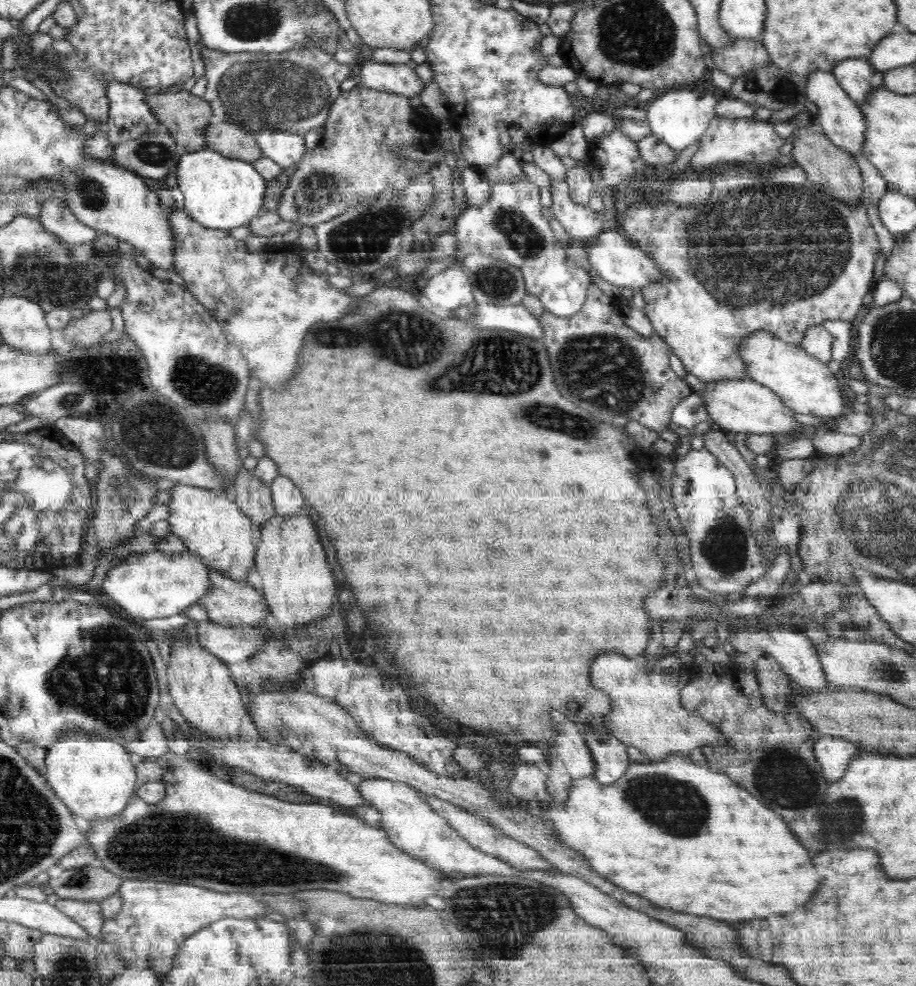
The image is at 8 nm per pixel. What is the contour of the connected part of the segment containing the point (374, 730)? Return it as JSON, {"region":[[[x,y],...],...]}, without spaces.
{"region":[[[336,656],[336,659],[316,659],[316,664],[312,661],[301,674],[300,680],[303,683],[302,691],[316,696],[320,696],[328,701],[332,701],[340,705],[344,710],[350,713],[350,716],[355,719],[357,725],[376,742],[381,745],[390,747],[394,750],[400,750],[408,753],[416,762],[425,765],[430,772],[438,774],[440,776],[462,776],[462,768],[458,766],[458,762],[454,760],[452,752],[456,746],[452,740],[448,740],[447,736],[442,734],[436,734],[436,732],[422,732],[422,726],[418,722],[418,714],[412,712],[408,708],[408,696],[406,692],[402,692],[396,684],[392,684],[390,680],[382,680],[378,676],[374,676],[372,670],[368,670],[366,665],[357,663],[353,659],[343,659],[342,657]]]}

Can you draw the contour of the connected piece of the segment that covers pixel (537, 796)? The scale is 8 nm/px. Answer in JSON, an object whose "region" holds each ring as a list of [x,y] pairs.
{"region":[[[521,760],[516,762],[515,766],[514,776],[508,780],[509,793],[506,792],[512,802],[516,803],[521,799],[552,802],[551,794],[545,787],[545,782],[548,781],[546,770]]]}

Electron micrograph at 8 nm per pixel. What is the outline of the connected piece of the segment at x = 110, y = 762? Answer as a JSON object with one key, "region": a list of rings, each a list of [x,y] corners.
{"region":[[[68,730],[58,734],[46,749],[48,784],[72,814],[90,823],[106,822],[128,806],[137,789],[137,774],[124,745],[106,736],[86,734],[84,730]]]}

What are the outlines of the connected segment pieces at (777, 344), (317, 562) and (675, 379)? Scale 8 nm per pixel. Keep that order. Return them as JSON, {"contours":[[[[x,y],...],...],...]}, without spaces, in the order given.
{"contours":[[[[762,330],[762,334],[749,334],[740,344],[742,360],[748,370],[748,378],[774,391],[786,406],[798,414],[812,416],[838,416],[844,408],[838,380],[827,363],[810,357],[802,347]]],[[[275,514],[267,519],[259,528],[259,544],[255,554],[256,568],[262,577],[262,593],[266,596],[266,606],[270,607],[270,615],[278,622],[280,631],[290,631],[291,628],[306,627],[316,619],[322,619],[328,614],[334,602],[336,586],[332,570],[326,562],[324,548],[318,542],[318,532],[312,520],[306,514],[290,516]]],[[[591,283],[587,299],[576,314],[571,315],[570,318],[562,318],[544,311],[540,316],[540,321],[550,366],[554,366],[552,368],[554,382],[558,382],[558,392],[564,398],[570,398],[570,402],[594,414],[598,412],[605,414],[606,417],[626,414],[624,418],[636,420],[654,432],[670,430],[669,424],[674,407],[690,395],[693,389],[672,371],[670,367],[671,348],[658,335],[644,337],[625,325],[619,298],[608,297],[596,283]]]]}

